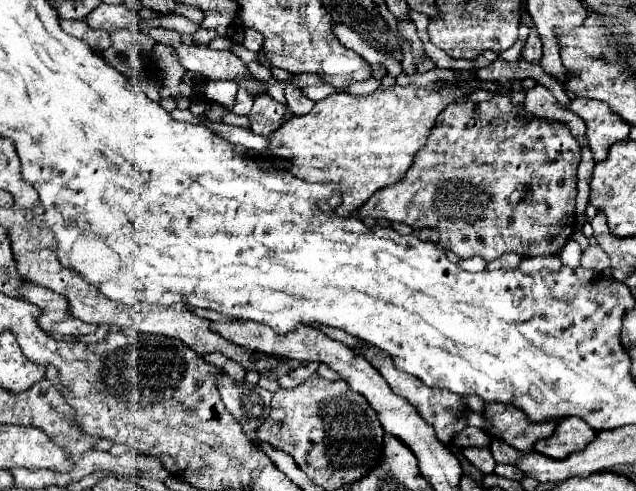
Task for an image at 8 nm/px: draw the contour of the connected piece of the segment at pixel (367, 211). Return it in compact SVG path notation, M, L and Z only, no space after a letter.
M494 95L492 101L486 103L472 103L472 101L458 101L448 105L436 119L436 127L432 129L426 147L416 155L412 169L406 173L406 177L390 187L380 189L374 193L368 203L364 203L358 209L358 217L374 217L374 219L386 219L386 221L398 221L406 223L412 229L432 227L440 233L440 245L450 249L462 259L480 255L486 261L492 261L500 257L502 253L516 251L522 257L538 257L538 255L558 255L562 247L566 245L568 237L572 235L576 227L576 215L574 215L574 203L576 203L576 169L580 165L580 141L570 133L568 125L552 119L538 119L538 117L526 117L526 111L520 105L514 105L506 95Z

